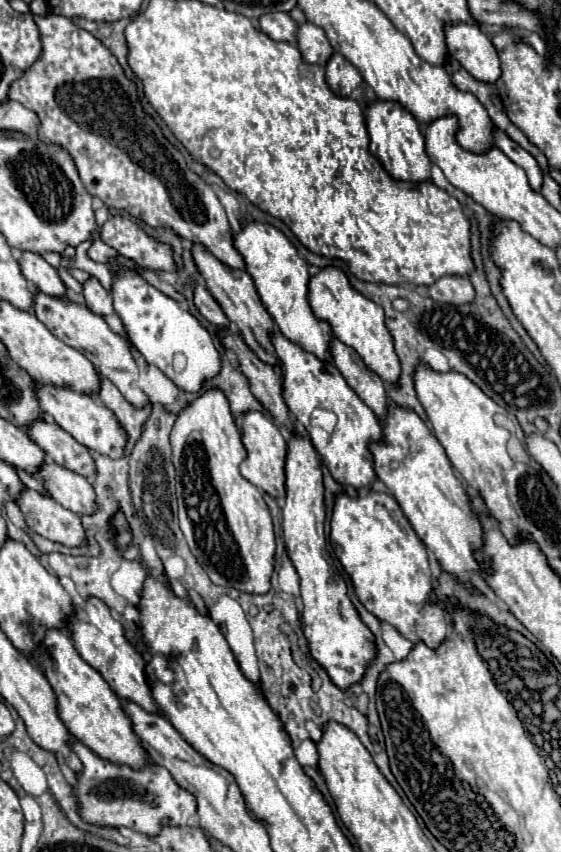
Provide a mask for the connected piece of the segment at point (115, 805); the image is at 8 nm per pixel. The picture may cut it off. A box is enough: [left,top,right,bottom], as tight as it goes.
[74,742,196,836]

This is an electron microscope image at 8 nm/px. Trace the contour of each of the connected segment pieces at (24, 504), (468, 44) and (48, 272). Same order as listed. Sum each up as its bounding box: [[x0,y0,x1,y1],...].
[[18,488,88,548],[446,24,500,84],[20,252,66,298]]

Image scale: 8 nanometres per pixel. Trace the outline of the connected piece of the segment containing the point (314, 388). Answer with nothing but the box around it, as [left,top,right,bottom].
[272,330,382,490]

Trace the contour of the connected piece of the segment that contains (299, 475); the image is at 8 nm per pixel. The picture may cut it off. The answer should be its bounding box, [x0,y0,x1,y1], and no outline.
[282,434,378,690]

